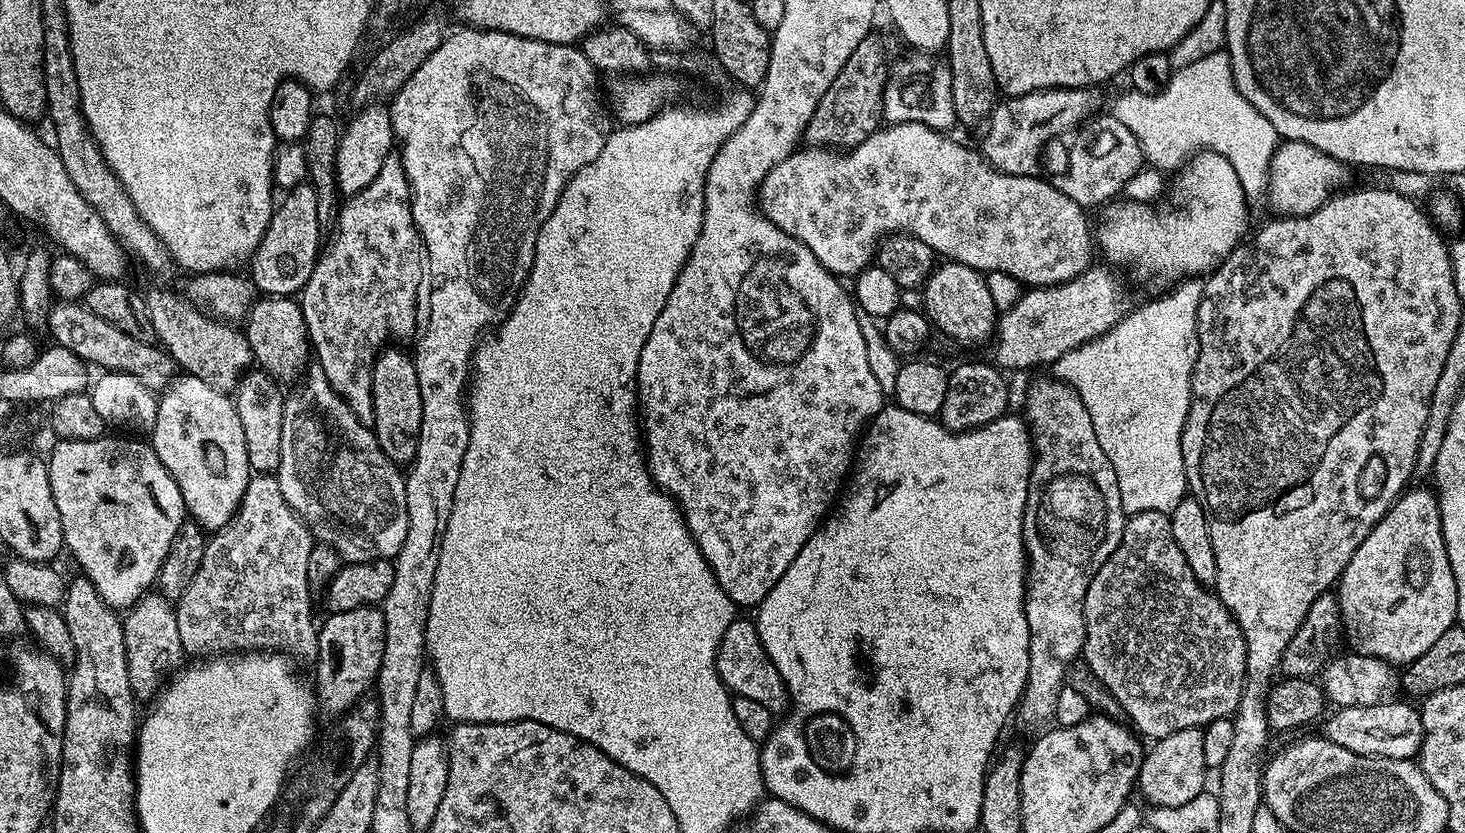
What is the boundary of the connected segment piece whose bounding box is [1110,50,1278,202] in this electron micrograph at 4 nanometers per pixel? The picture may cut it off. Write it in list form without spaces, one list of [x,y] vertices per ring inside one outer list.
[[[1227,51],[1209,54],[1190,66],[1175,69],[1163,88],[1157,92],[1127,91],[1113,102],[1110,115],[1118,118],[1118,122],[1122,122],[1122,126],[1126,126],[1126,130],[1130,130],[1134,138],[1138,138],[1144,159],[1153,169],[1172,174],[1183,168],[1197,152],[1217,152],[1230,162],[1230,166],[1234,166],[1234,174],[1238,174],[1238,182],[1242,182],[1242,190],[1249,201],[1265,199],[1268,174],[1272,171],[1272,156],[1278,147],[1278,137],[1274,126],[1270,126],[1270,122],[1266,122],[1266,118],[1262,118],[1262,114],[1258,114],[1258,110],[1254,110],[1254,106],[1246,102],[1246,98],[1242,98],[1234,82],[1232,60]]]

